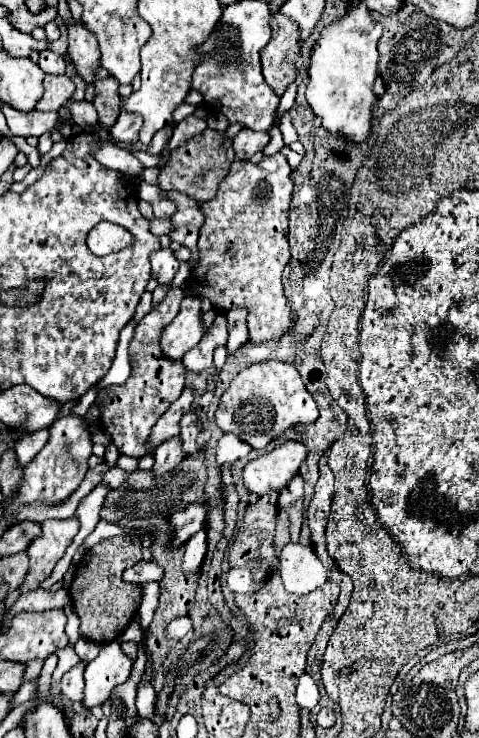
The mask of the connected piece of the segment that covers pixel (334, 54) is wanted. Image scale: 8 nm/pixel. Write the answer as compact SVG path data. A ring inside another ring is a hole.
M359 2L351 6L343 18L325 26L311 50L307 102L331 134L345 136L351 142L363 142L371 132L371 110L375 104L373 82L377 78L377 42L381 32L381 24L375 22L369 8Z

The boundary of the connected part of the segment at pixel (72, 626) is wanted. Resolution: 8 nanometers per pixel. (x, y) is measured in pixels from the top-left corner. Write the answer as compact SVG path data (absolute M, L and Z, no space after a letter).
M75 612L75 616L69 616L67 624L65 627L65 632L69 639L72 639L73 645L76 644L77 640L80 638L79 633L80 619Z

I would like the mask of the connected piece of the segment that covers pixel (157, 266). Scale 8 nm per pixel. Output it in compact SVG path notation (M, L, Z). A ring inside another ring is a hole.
M155 250L151 254L151 266L153 266L153 276L159 280L159 284L171 284L173 276L177 274L179 260L175 258L173 250Z

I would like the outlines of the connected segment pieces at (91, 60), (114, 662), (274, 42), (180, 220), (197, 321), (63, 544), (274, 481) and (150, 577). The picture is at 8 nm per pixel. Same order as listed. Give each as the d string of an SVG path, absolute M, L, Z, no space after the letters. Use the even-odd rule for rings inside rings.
M71 16L71 20L67 22L67 40L69 40L69 54L73 64L77 66L77 72L81 74L81 78L85 82L93 82L93 70L99 66L99 46L97 46L97 36L89 34L89 30L85 30L85 22L75 20Z
M119 642L101 646L101 652L85 668L85 690L83 708L91 710L105 704L111 698L115 686L123 684L131 674L133 660L123 654Z
M281 12L271 16L271 40L261 50L261 64L265 82L277 96L283 96L285 88L295 80L299 60L299 26Z
M163 192L163 196L177 204L177 212L171 218L173 230L169 232L169 238L191 250L189 265L193 271L199 260L197 242L199 228L203 226L203 214L199 210L199 204L181 192Z
M185 296L179 314L161 332L159 346L169 360L181 360L181 356L199 344L203 338L201 328L201 300L197 296Z
M69 518L69 520L45 520L43 524L43 534L35 538L29 548L29 572L19 586L19 594L27 594L31 590L39 590L41 582L49 578L53 572L55 564L63 558L67 546L71 544L73 536L79 530L79 520Z
M285 440L271 452L251 460L243 468L243 482L249 492L263 496L271 490L279 492L299 472L299 464L305 460L307 450L301 442Z
M145 560L137 562L135 566L131 566L123 572L125 582L135 582L135 584L157 582L157 580L161 580L161 576L163 576L163 568L155 562L145 562Z

